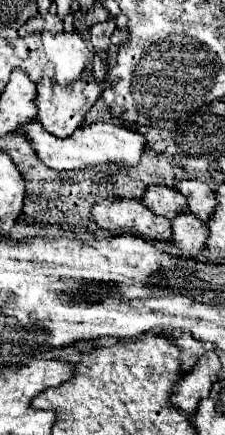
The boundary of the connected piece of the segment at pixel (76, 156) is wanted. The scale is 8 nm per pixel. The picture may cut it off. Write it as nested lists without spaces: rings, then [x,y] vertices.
[[[31,121],[23,127],[27,131],[27,139],[33,143],[33,149],[37,151],[39,159],[51,167],[51,169],[91,169],[97,165],[105,165],[105,163],[115,163],[123,169],[131,169],[137,167],[139,159],[145,153],[145,137],[129,127],[121,127],[115,123],[93,123],[93,125],[83,125],[77,131],[73,131],[73,135],[65,137],[65,139],[57,139],[55,135],[49,135],[37,121]]]

